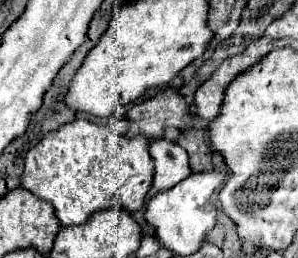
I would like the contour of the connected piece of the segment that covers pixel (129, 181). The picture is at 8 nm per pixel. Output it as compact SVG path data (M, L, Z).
M84 118L62 124L28 150L22 188L50 202L62 226L84 224L94 210L112 206L122 206L126 212L140 210L154 174L152 158L146 158L150 138L144 134L128 138L126 130L126 118L104 126Z

